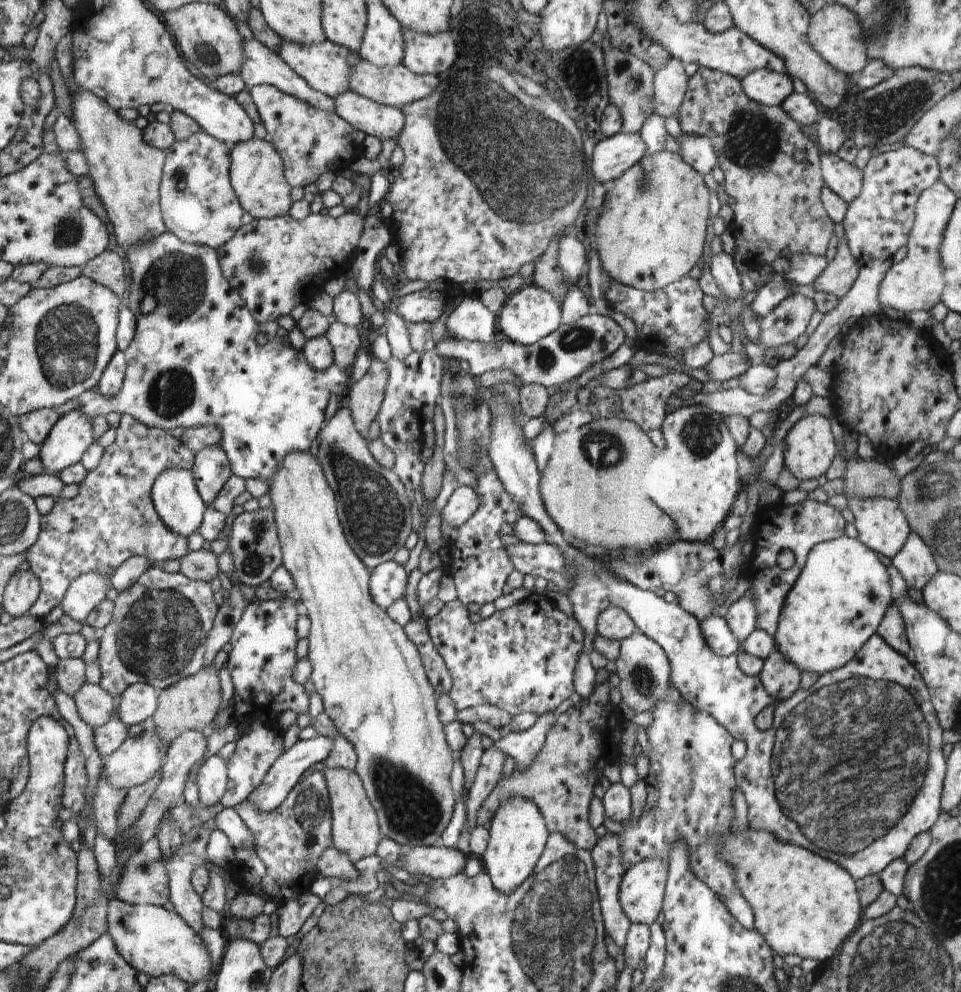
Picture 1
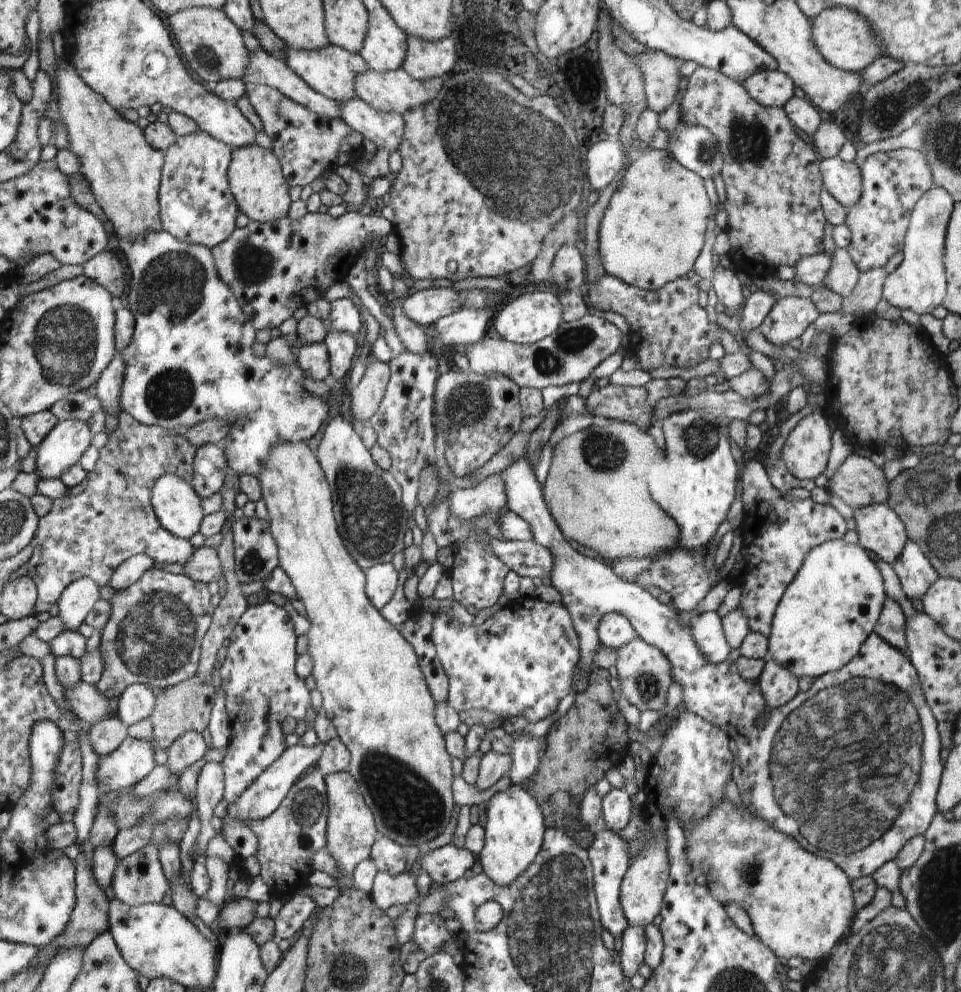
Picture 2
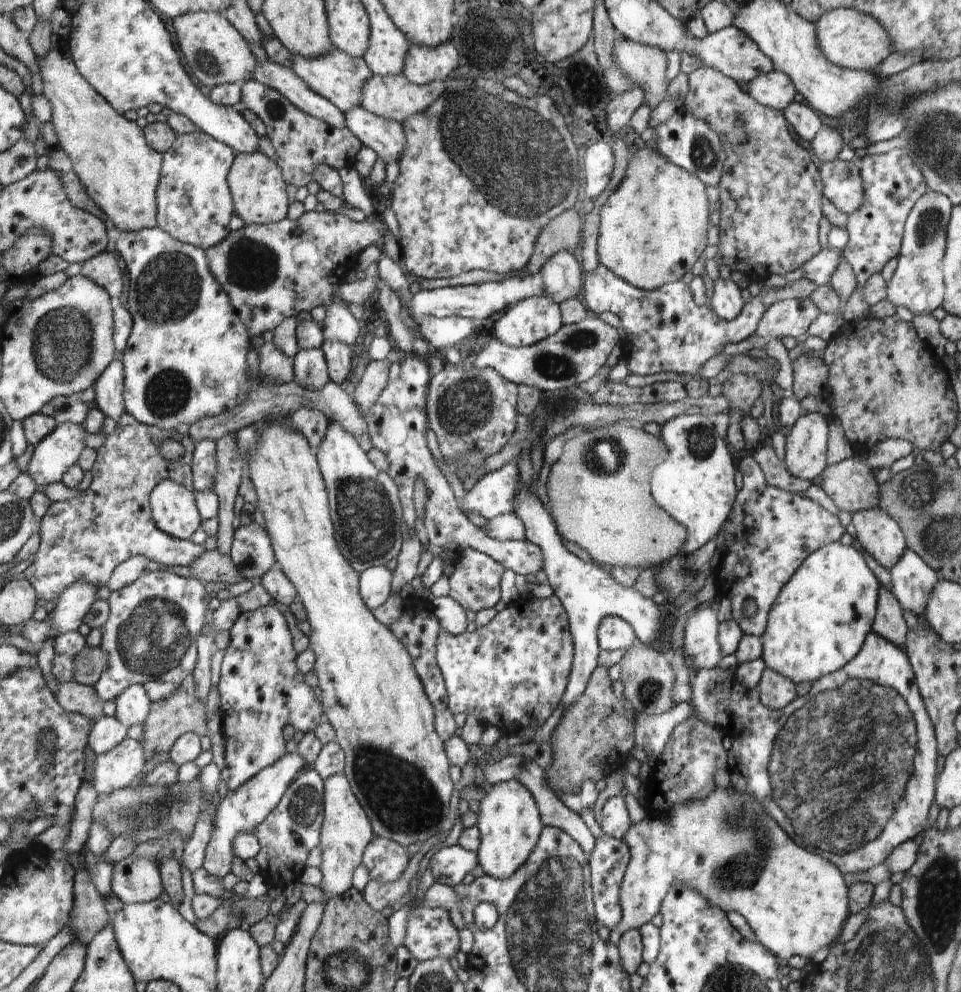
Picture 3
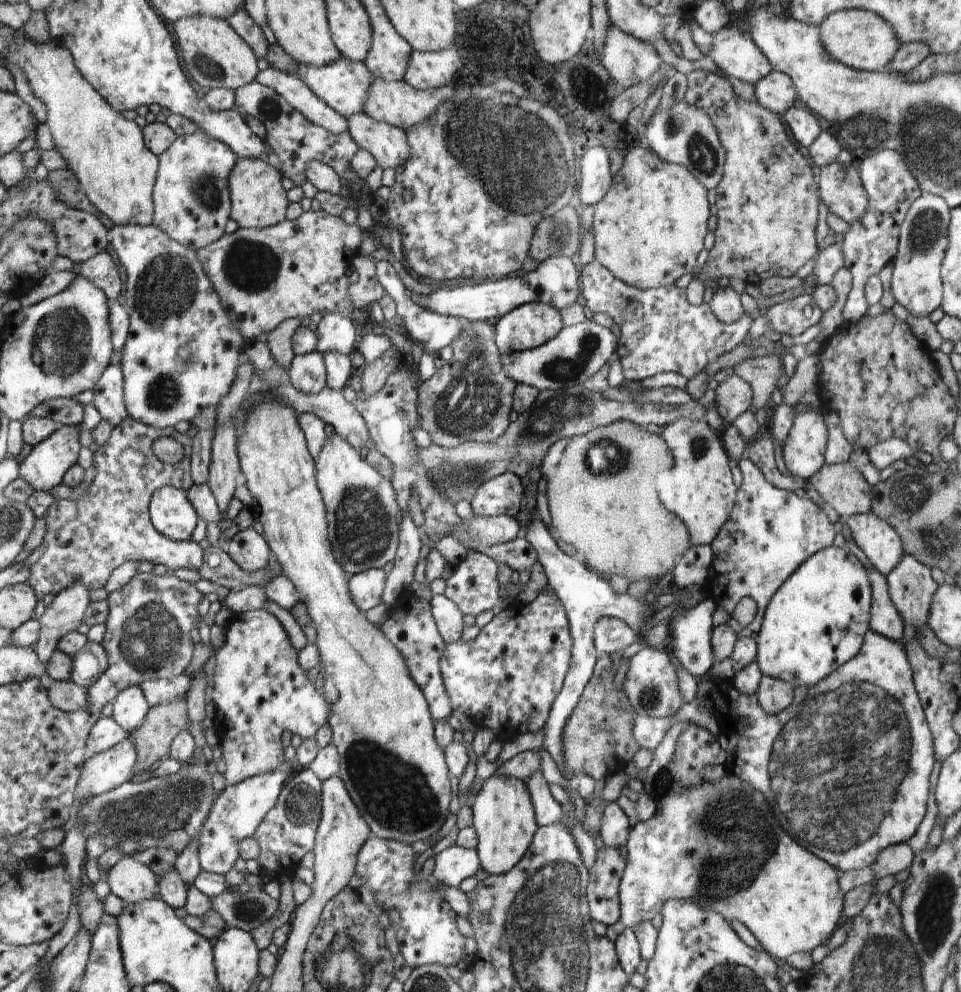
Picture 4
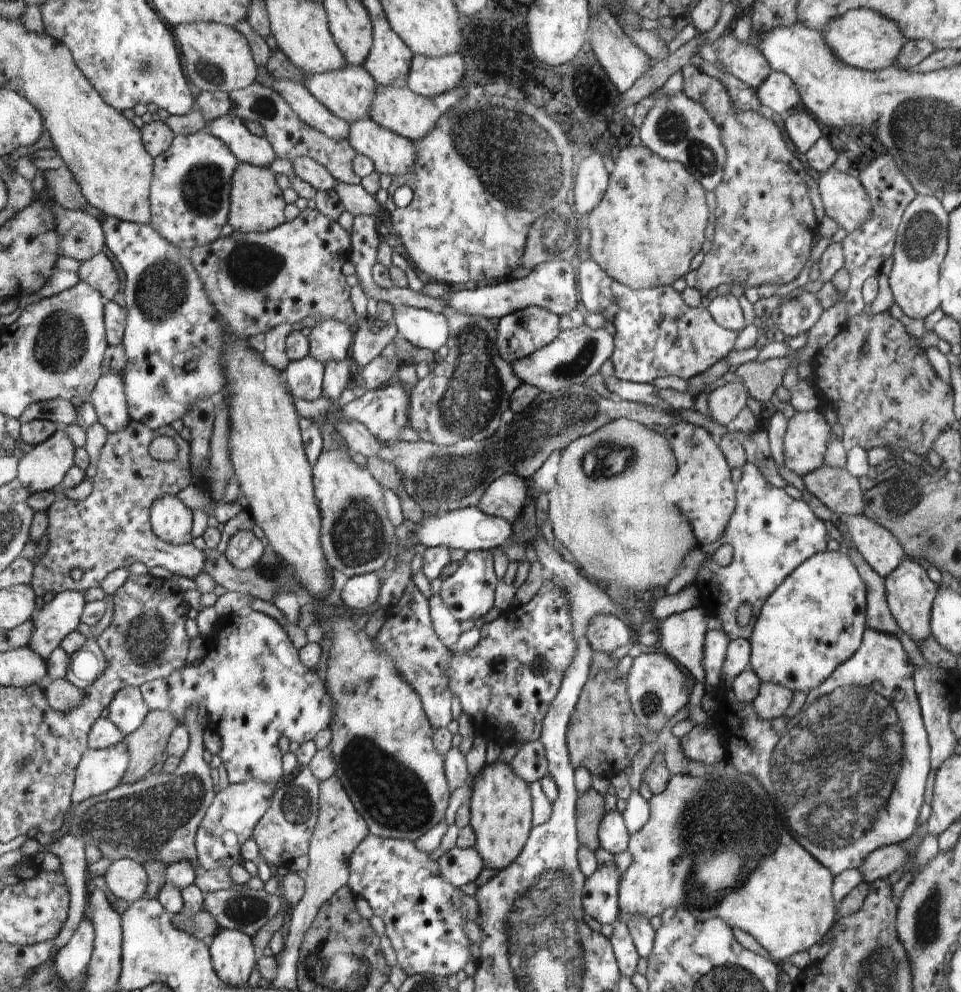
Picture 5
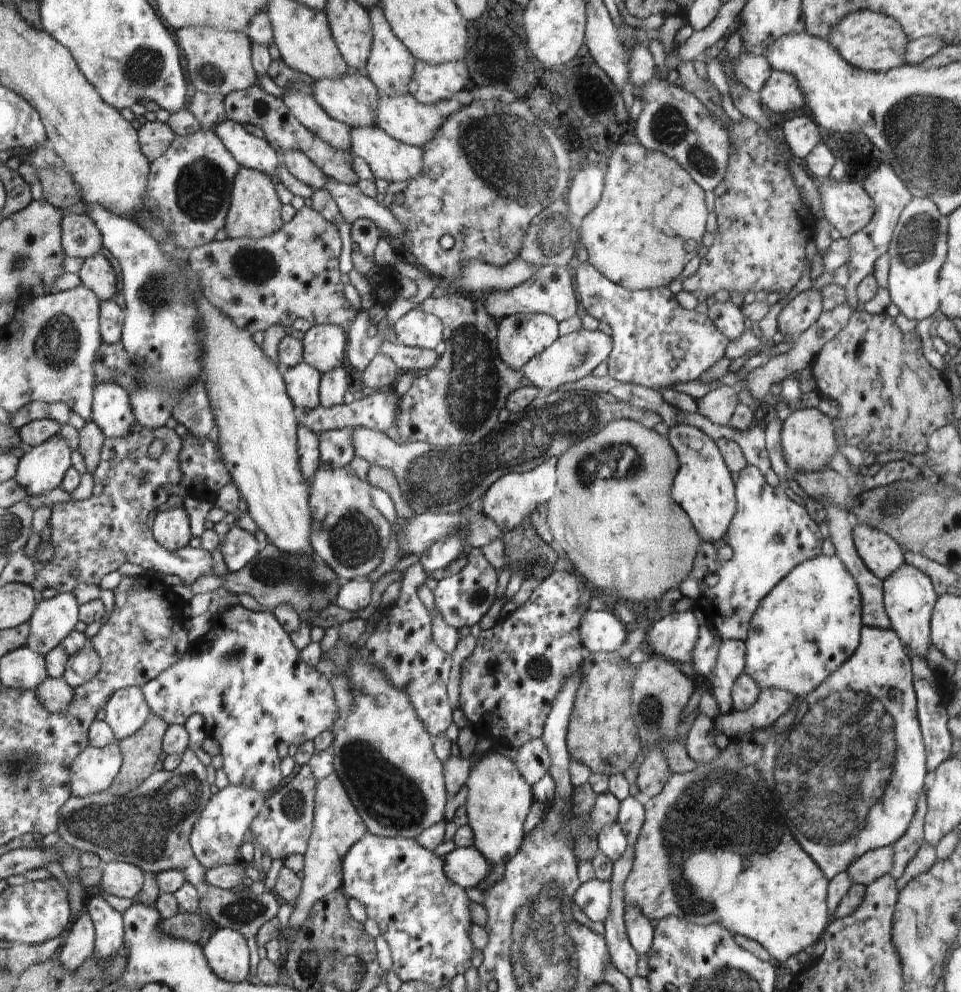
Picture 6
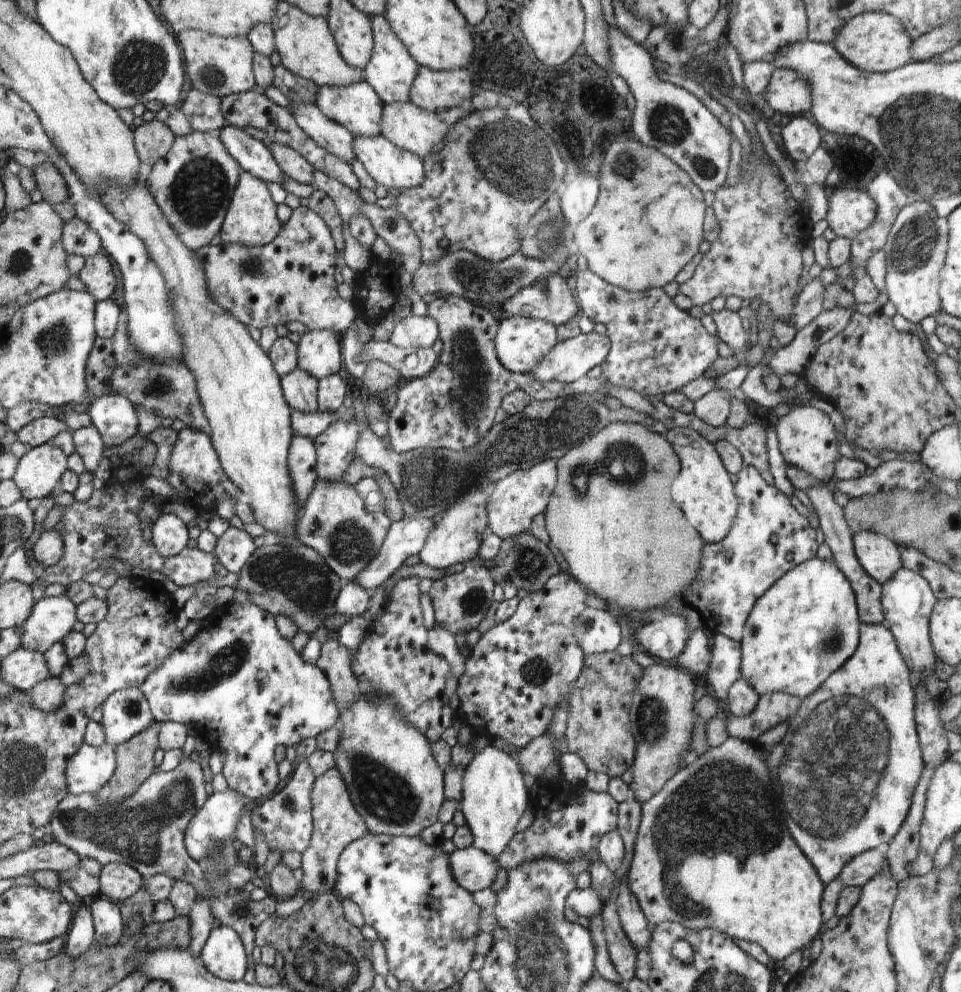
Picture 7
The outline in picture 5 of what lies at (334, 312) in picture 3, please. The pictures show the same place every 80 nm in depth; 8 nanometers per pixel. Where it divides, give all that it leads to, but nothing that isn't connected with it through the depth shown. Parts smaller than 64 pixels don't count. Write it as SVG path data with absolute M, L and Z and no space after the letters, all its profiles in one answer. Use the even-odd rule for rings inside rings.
M330 319L320 321L306 331L309 340L308 357L315 358L324 366L330 361L350 359L353 332L343 322Z

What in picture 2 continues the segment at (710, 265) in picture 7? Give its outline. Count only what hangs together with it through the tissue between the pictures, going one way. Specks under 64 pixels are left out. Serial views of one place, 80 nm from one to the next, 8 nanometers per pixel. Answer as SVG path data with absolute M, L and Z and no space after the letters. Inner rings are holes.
M698 65L689 76L687 91L681 100L681 120L687 125L706 127L718 142L723 154L721 176L726 190L724 210L728 214L725 231L734 262L746 258L743 271L752 279L774 277L779 266L796 266L802 257L824 252L823 234L827 222L819 201L824 189L819 161L813 145L804 142L796 132L783 107L758 104L742 83L717 70Z

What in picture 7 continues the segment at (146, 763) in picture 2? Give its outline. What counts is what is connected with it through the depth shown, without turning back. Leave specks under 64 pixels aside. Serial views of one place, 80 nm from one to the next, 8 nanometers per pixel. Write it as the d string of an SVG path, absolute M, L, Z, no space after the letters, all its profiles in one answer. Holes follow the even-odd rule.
M82 743L77 751L78 754L69 760L70 774L65 774L66 778L70 778L70 793L73 795L84 793L95 795L104 785L108 784L110 777L115 773L114 769L117 768L116 747L111 744L93 747Z

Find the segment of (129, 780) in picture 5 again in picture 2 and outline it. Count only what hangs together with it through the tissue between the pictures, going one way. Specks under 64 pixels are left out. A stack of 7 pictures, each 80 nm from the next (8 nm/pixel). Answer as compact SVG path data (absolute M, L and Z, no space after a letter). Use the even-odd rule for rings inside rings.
M199 676L182 681L178 685L172 685L169 688L155 691L157 704L153 710L153 714L149 717L153 733L152 744L154 748L162 748L168 750L170 745L177 740L178 737L190 731L196 731L201 734L208 726L208 718L210 718L210 710L214 706L214 688L212 683L204 682Z

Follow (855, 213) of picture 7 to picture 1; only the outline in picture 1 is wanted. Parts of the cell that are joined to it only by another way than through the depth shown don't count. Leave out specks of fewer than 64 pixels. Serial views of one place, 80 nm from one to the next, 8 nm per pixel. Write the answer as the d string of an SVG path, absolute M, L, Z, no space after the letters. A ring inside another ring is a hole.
M823 153L820 164L824 184L847 205L861 193L863 171L854 163L842 160L837 154Z

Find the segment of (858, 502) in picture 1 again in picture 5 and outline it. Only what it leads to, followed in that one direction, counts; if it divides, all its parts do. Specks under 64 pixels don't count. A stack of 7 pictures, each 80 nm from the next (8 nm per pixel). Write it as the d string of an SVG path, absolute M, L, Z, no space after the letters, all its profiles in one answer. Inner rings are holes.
M842 515L840 519L848 527L855 549L864 560L886 578L906 558L896 537L881 524L864 515Z

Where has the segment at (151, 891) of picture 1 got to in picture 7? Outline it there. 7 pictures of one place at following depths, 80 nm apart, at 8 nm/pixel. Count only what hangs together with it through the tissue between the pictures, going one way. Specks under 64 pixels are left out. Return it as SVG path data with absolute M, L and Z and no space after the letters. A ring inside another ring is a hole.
M109 863L101 866L100 895L112 902L130 898L143 886L143 877L126 863Z

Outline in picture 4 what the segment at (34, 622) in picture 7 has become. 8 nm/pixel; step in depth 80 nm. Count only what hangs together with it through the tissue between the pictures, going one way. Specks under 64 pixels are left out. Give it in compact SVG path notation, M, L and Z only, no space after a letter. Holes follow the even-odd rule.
M80 583L55 595L40 616L38 638L32 646L43 664L48 665L52 660L53 653L59 649L61 638L66 633L76 631L84 622L85 610L91 602L90 590Z

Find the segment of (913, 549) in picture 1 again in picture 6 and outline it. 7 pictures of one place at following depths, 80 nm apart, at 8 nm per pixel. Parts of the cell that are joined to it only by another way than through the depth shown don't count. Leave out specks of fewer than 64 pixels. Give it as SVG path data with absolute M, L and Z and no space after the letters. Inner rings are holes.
M906 563L883 580L883 603L891 622L891 629L898 635L906 652L909 651L908 654L916 654L926 662L928 662L926 657L932 643L931 614L938 597L930 578L921 570Z

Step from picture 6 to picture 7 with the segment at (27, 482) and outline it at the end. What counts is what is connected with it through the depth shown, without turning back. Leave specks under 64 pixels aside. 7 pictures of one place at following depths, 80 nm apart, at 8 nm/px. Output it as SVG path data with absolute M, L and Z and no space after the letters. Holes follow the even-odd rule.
M53 441L31 448L18 461L12 480L31 504L46 498L60 486L69 459Z

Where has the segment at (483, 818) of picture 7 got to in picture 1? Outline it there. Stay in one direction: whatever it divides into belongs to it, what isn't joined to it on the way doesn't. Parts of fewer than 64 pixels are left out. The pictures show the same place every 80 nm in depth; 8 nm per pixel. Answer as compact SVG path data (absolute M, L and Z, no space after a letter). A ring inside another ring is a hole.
M506 798L506 802L502 802L501 808L494 814L492 823L482 862L493 885L504 894L510 894L532 874L542 856L549 832L536 804L524 798Z

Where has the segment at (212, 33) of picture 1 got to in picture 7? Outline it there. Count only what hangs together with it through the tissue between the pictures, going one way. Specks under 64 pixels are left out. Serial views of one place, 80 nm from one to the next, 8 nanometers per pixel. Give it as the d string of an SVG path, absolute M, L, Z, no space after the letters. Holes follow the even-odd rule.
M188 29L178 35L185 53L186 72L194 89L218 98L232 93L245 93L254 86L252 43L246 37L219 37L201 30Z

